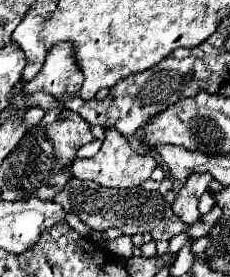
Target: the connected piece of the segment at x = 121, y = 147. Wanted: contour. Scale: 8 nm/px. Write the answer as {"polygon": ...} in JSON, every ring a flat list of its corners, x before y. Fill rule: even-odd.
{"polygon":[[107,129,99,153,91,159,75,159,75,163,71,167,71,175,77,179,95,181,97,185,105,185,105,187,129,189,129,187,139,187,143,181,147,181,155,167,157,167,157,163,151,155,135,153,131,149,131,145,127,143,127,139,117,129]]}

